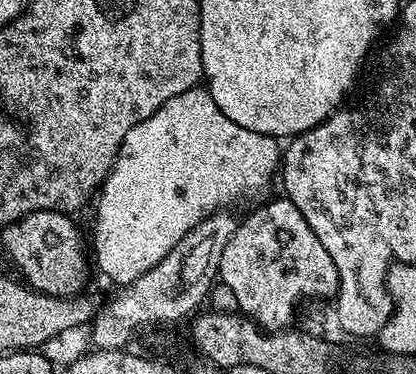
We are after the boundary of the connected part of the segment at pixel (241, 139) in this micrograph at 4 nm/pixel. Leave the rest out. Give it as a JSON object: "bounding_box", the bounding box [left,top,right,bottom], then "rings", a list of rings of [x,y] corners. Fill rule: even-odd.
{"bounding_box":[95,86,282,286],"rings":[[[197,86],[186,90],[186,94],[178,94],[174,98],[170,98],[170,102],[166,102],[157,112],[150,114],[150,118],[146,118],[146,122],[138,122],[138,126],[134,126],[134,130],[130,130],[130,134],[126,134],[120,147],[120,153],[112,163],[112,170],[104,179],[98,193],[98,199],[95,201],[95,204],[97,203],[96,264],[100,267],[101,274],[109,276],[116,286],[134,283],[139,276],[146,274],[146,270],[158,266],[158,262],[162,262],[162,258],[166,258],[166,254],[170,254],[170,250],[174,250],[174,246],[178,246],[178,242],[182,242],[182,238],[186,238],[188,231],[194,226],[198,226],[198,222],[205,220],[210,213],[227,209],[228,203],[238,199],[243,192],[262,191],[271,182],[272,176],[274,180],[282,164],[282,148],[281,145],[276,144],[279,143],[275,136],[258,134],[254,130],[246,130],[246,126],[238,126],[238,122],[230,122],[230,118],[226,118],[226,114],[222,114],[222,110],[218,110],[214,98],[203,87]]]}

